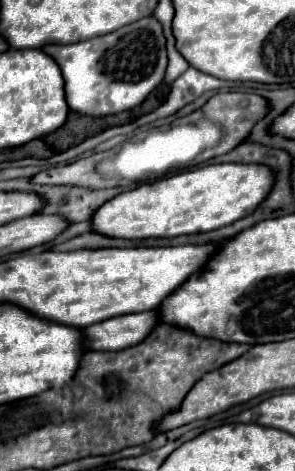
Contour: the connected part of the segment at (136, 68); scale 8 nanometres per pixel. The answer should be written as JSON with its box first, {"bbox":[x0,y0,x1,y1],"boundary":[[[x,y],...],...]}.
{"bbox":[43,18,167,116],"boundary":[[[141,18],[129,26],[123,26],[111,34],[105,36],[95,36],[85,42],[75,42],[75,44],[47,44],[43,46],[43,52],[47,52],[51,58],[57,60],[63,78],[65,78],[65,92],[67,92],[67,104],[71,110],[87,116],[109,116],[109,114],[119,114],[123,110],[131,110],[139,106],[147,94],[157,88],[165,76],[167,68],[167,48],[165,48],[165,36],[161,24],[153,18]]]}

